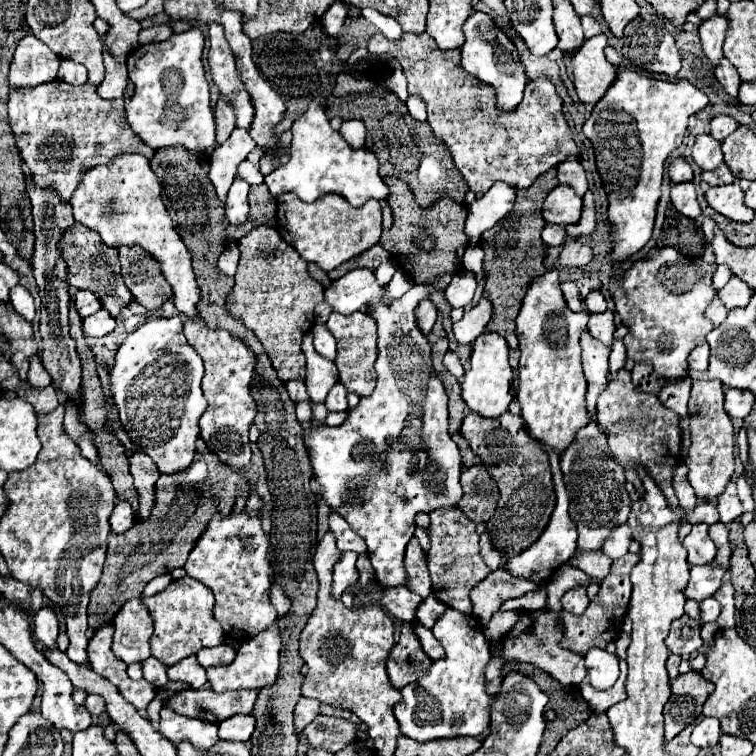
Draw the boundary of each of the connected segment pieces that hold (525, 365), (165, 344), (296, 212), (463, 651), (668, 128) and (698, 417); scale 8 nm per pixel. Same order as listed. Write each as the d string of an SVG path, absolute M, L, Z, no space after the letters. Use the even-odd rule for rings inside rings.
M555 268L533 278L515 320L515 332L521 350L517 390L521 416L525 420L527 432L553 450L565 450L573 442L575 432L589 422L589 414L585 408L587 380L581 368L579 342L589 314L571 312L559 284L559 270Z
M179 316L173 318L151 318L139 326L127 340L121 344L115 356L115 366L111 368L111 388L113 400L117 404L119 420L135 446L153 458L161 474L177 474L189 468L195 456L195 440L199 436L199 418L205 412L205 396L201 392L203 378L203 360L187 344L183 336L183 324Z
M293 192L275 196L277 204L277 230L307 262L315 262L321 270L329 272L343 262L359 256L375 246L381 238L381 206L377 200L367 200L361 208L353 208L337 194L325 194L317 202L303 202Z
M447 608L433 626L435 638L445 648L445 656L433 660L425 676L401 688L403 700L395 704L393 714L401 726L401 734L419 742L457 736L481 736L489 726L491 696L485 692L485 666L491 660L491 646L481 626L469 614Z
M617 66L617 78L609 86L609 92L593 106L591 116L583 124L583 134L593 142L597 168L603 178L603 186L609 194L609 222L613 224L611 240L613 240L613 262L621 262L627 256L639 252L647 240L651 238L655 208L661 198L661 182L663 182L663 164L667 156L683 142L687 120L691 114L697 114L707 106L707 94L695 88L689 80L679 82L663 82L653 80L629 66Z
M693 380L689 398L689 432L691 446L685 456L689 468L689 484L699 498L717 498L733 476L733 424L729 414L723 410L723 384L719 380Z

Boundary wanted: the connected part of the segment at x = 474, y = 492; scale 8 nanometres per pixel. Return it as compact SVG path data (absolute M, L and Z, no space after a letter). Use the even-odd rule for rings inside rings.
M477 464L463 470L461 484L465 494L457 504L459 510L475 524L487 522L497 508L499 500L497 482L487 474L487 468L483 464Z

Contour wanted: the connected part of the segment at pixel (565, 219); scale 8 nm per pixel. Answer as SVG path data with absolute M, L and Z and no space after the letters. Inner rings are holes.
M559 184L547 194L541 212L543 218L551 224L559 224L559 226L577 224L583 212L583 198L577 196L573 188Z

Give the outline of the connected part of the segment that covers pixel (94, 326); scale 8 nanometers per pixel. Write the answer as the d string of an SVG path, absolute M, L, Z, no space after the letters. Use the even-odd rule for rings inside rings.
M99 310L87 318L83 318L83 334L85 336L105 336L111 330L115 330L115 320L109 316L109 312Z

